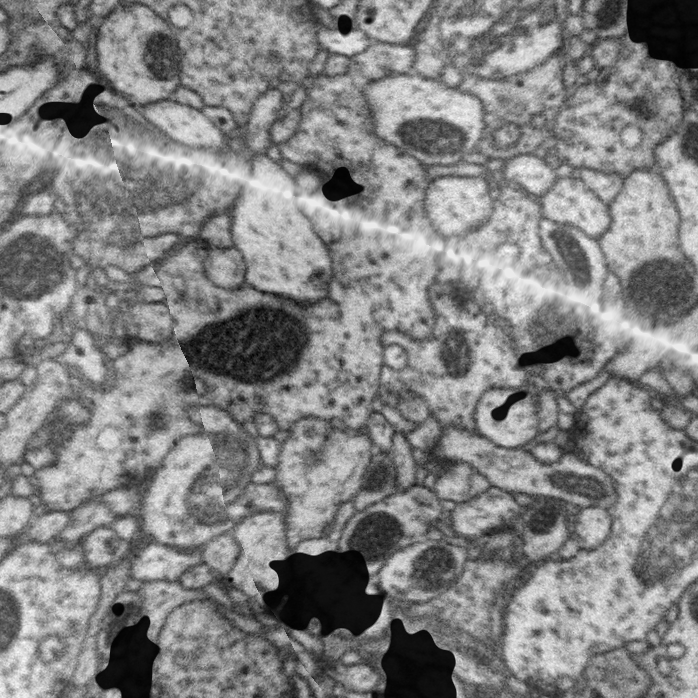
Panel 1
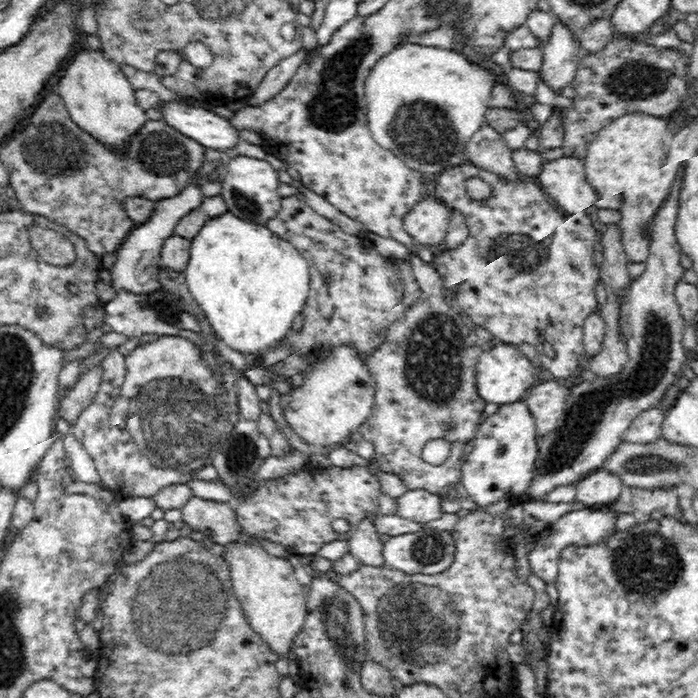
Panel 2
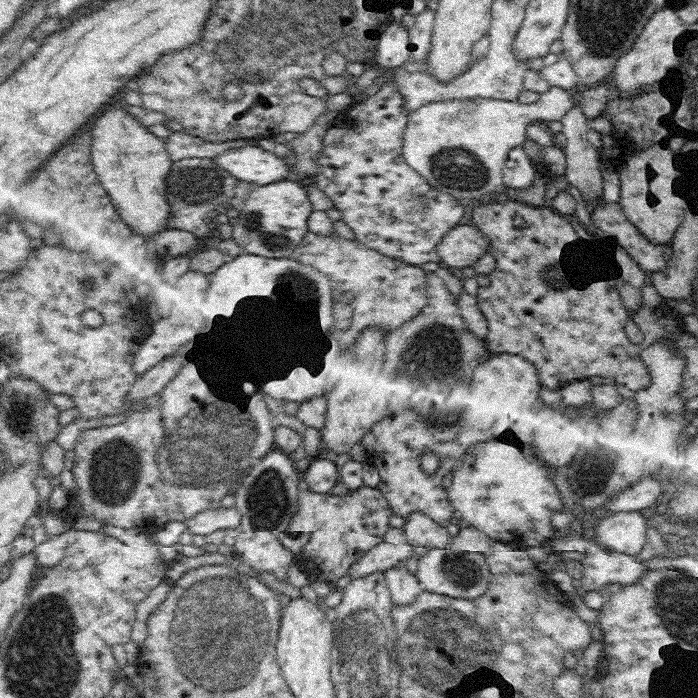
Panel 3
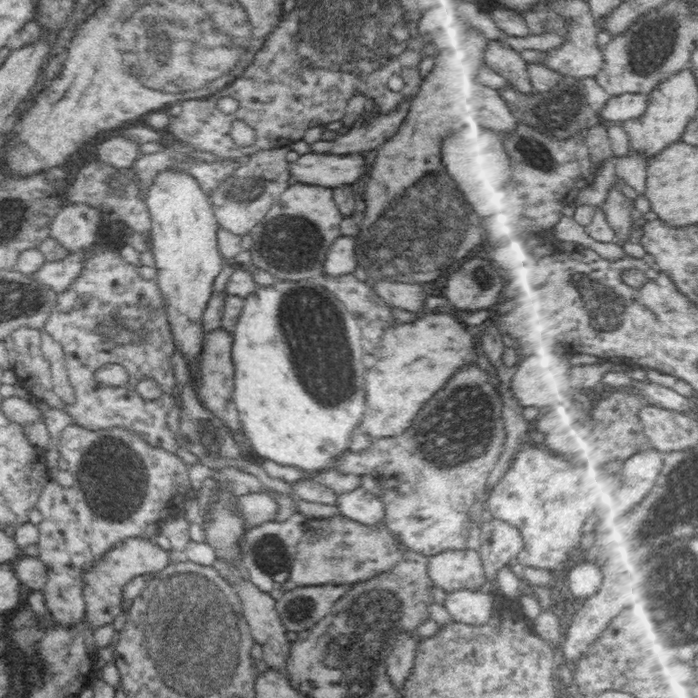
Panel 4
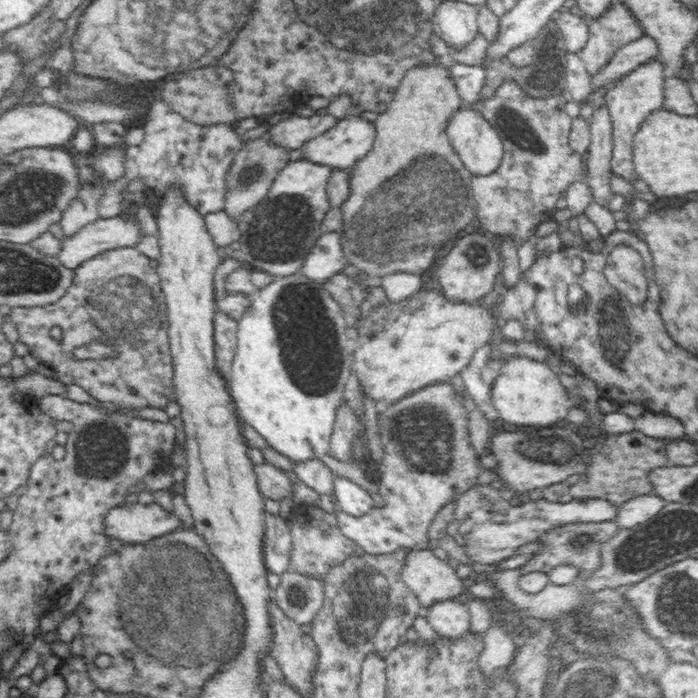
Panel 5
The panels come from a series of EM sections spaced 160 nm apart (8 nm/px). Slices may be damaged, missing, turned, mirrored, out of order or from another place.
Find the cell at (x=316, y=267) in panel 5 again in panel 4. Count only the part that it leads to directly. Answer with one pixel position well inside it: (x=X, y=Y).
(x=341, y=260)

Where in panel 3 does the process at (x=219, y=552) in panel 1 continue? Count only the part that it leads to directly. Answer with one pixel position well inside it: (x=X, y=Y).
(x=258, y=547)

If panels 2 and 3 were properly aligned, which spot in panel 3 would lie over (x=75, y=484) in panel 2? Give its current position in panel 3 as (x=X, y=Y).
(x=81, y=521)

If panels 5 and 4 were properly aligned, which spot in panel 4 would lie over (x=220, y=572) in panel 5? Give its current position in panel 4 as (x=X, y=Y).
(x=221, y=594)

